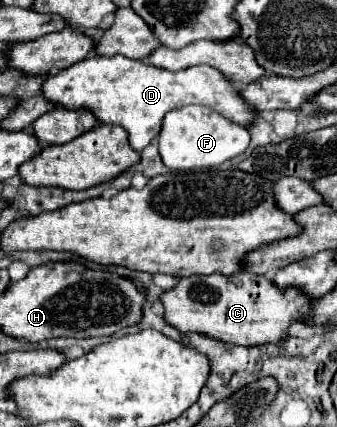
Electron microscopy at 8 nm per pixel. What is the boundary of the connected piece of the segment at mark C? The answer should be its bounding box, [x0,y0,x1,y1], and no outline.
[162,270,312,346]

